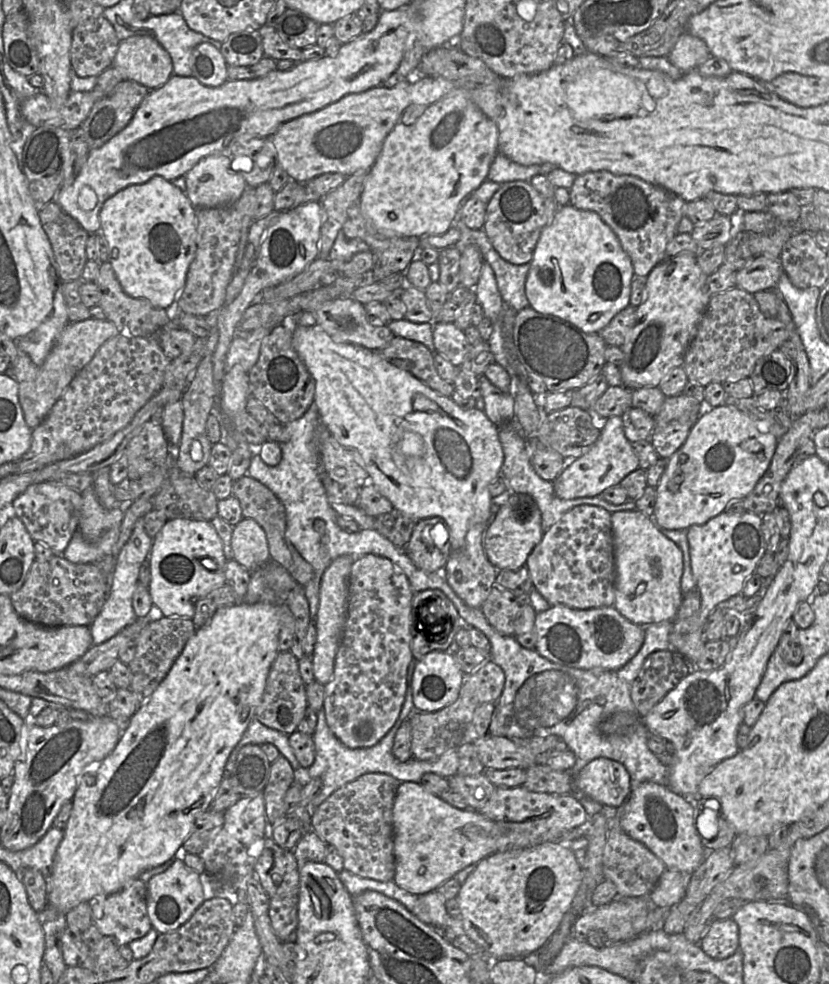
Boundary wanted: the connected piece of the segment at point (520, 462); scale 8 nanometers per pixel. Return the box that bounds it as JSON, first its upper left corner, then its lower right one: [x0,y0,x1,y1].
[498,423,636,532]

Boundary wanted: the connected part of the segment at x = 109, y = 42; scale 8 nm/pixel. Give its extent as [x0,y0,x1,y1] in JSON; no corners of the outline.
[71,17,119,78]

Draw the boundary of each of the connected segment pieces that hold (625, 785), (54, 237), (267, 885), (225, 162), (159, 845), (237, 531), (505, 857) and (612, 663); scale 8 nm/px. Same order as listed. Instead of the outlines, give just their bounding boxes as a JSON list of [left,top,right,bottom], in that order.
[[572,757,634,807],[38,201,90,282],[255,838,299,898],[185,154,247,209],[46,602,281,914],[231,518,271,571],[457,842,581,961],[535,606,644,671]]

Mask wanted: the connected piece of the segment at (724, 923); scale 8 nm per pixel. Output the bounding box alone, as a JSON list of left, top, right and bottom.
[699,918,739,959]

